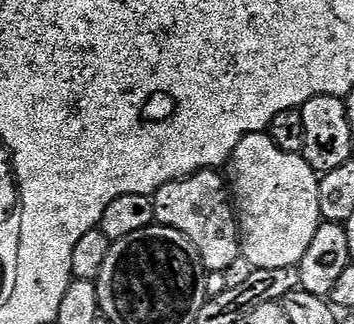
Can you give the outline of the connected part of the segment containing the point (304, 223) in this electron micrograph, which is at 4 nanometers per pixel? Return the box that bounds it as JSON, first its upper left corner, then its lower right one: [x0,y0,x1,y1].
[228,134,324,271]

